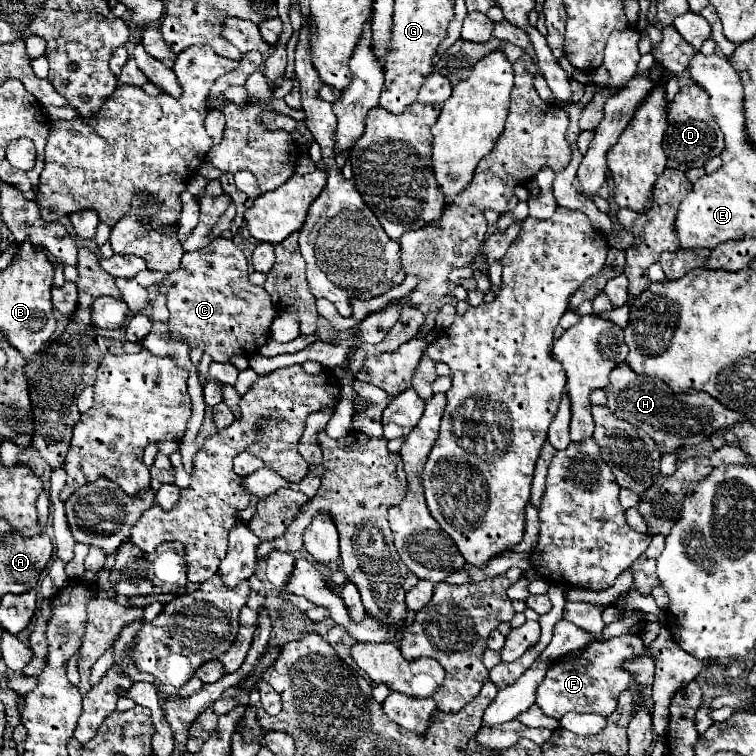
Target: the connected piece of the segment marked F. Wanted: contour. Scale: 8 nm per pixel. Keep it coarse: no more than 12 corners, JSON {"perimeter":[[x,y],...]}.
{"perimeter":[[640,636],[594,642],[552,662],[536,692],[550,718],[610,716]]}

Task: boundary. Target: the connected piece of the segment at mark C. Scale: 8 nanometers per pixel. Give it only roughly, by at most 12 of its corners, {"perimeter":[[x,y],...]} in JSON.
{"perimeter":[[228,238],[158,284],[172,338],[254,356],[274,306]]}

